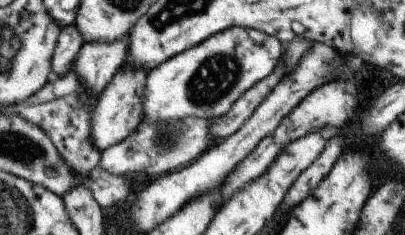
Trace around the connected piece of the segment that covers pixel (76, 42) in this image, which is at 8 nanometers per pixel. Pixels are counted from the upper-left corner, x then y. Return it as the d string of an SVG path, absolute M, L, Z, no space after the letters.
M70 24L61 29L54 49L54 56L50 60L50 64L52 64L50 78L68 74L68 70L74 65L75 58L78 56L83 44L84 38L78 32L76 24Z

